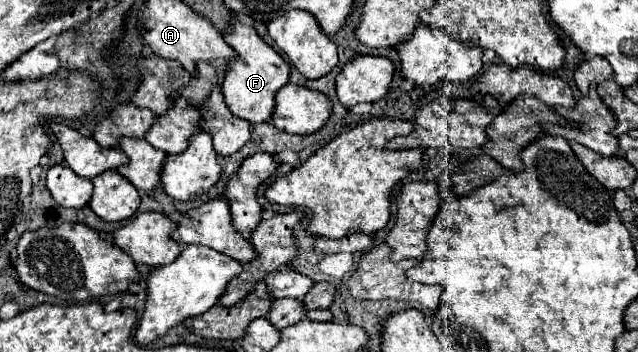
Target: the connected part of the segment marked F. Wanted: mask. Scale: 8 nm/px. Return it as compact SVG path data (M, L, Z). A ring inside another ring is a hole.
M238 17L232 19L232 29L230 33L224 33L224 39L238 53L238 57L228 63L228 73L222 81L226 105L234 115L246 119L252 125L272 121L276 93L290 81L290 65L270 45L266 45L252 27L240 23Z

